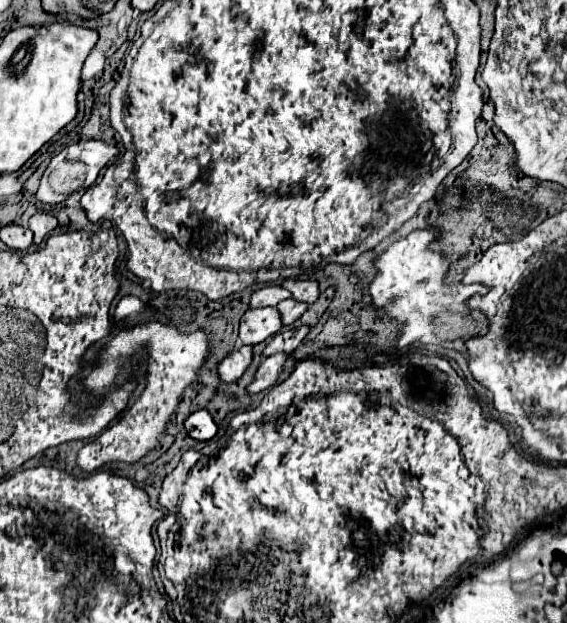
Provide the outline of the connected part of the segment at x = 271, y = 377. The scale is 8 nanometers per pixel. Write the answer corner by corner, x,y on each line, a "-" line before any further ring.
279,353
279,355
271,355
267,359
261,361
257,373
255,373
255,379
247,385
247,395
257,395
269,387
273,387
277,383
277,377
279,377
279,371
283,367
283,363
289,359
289,355
285,353

